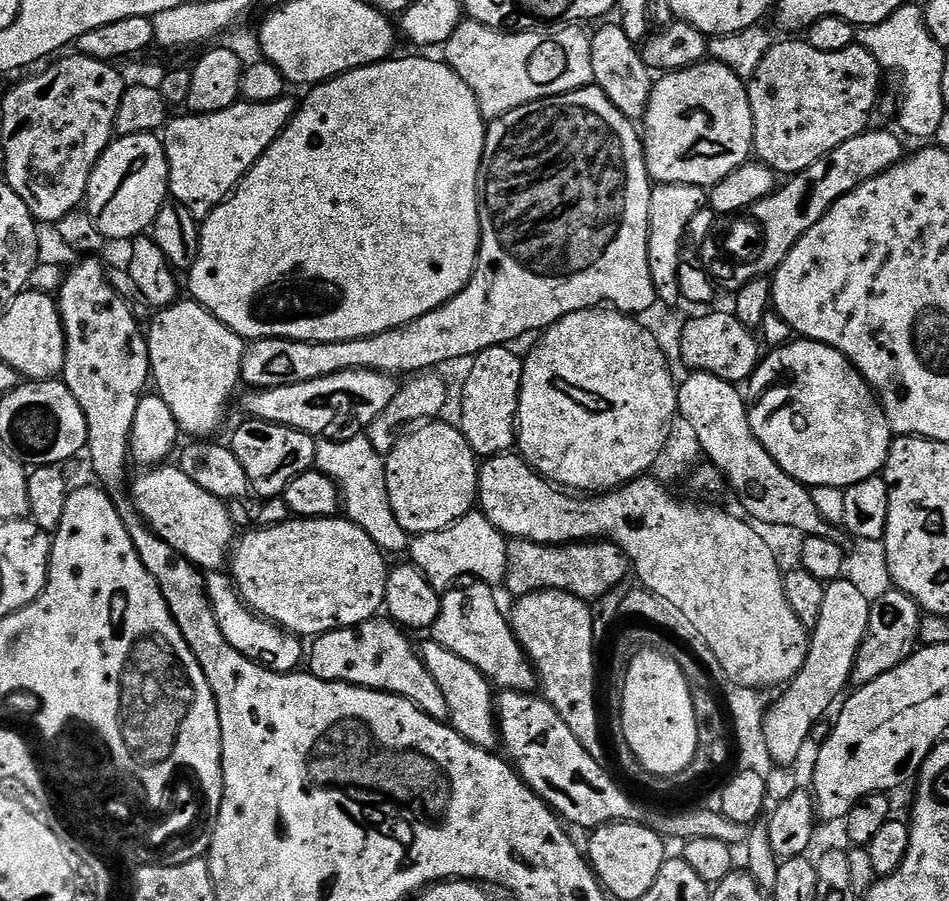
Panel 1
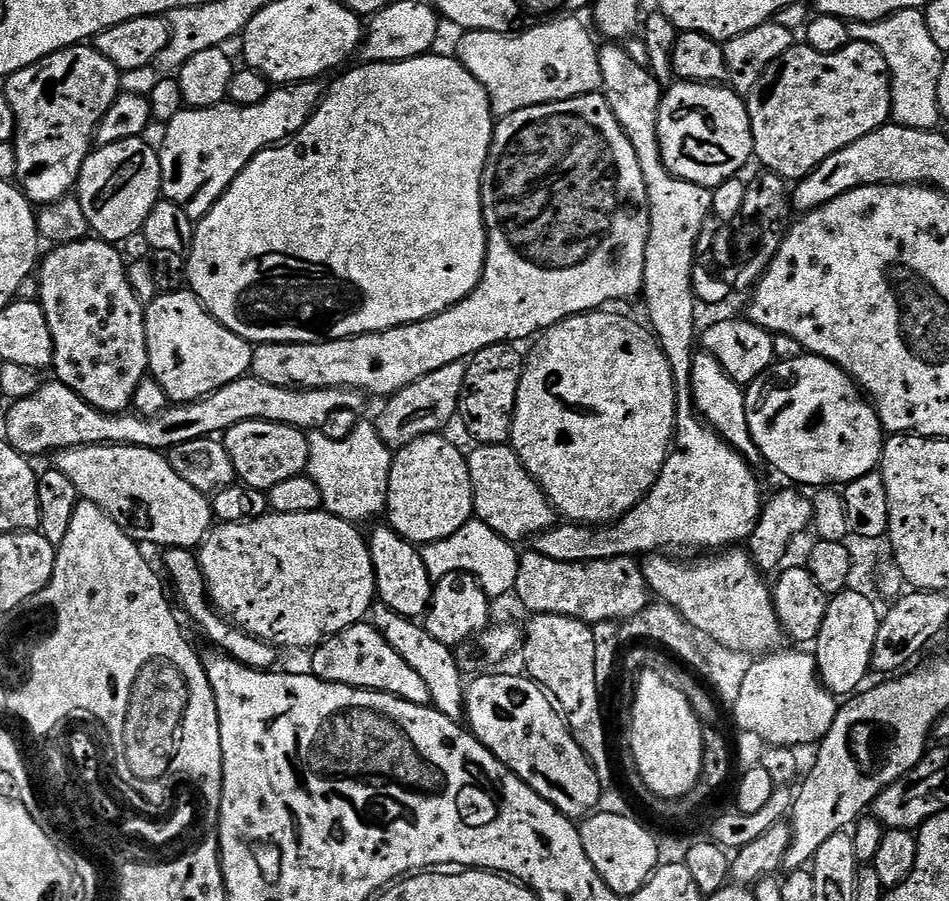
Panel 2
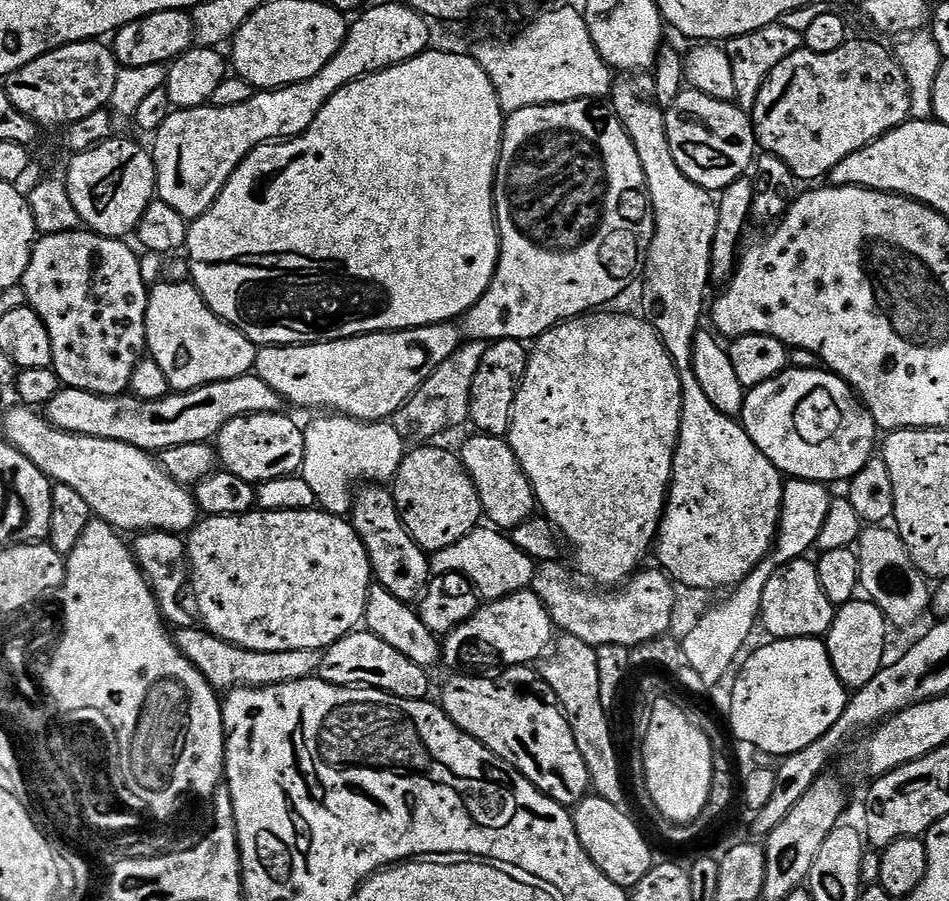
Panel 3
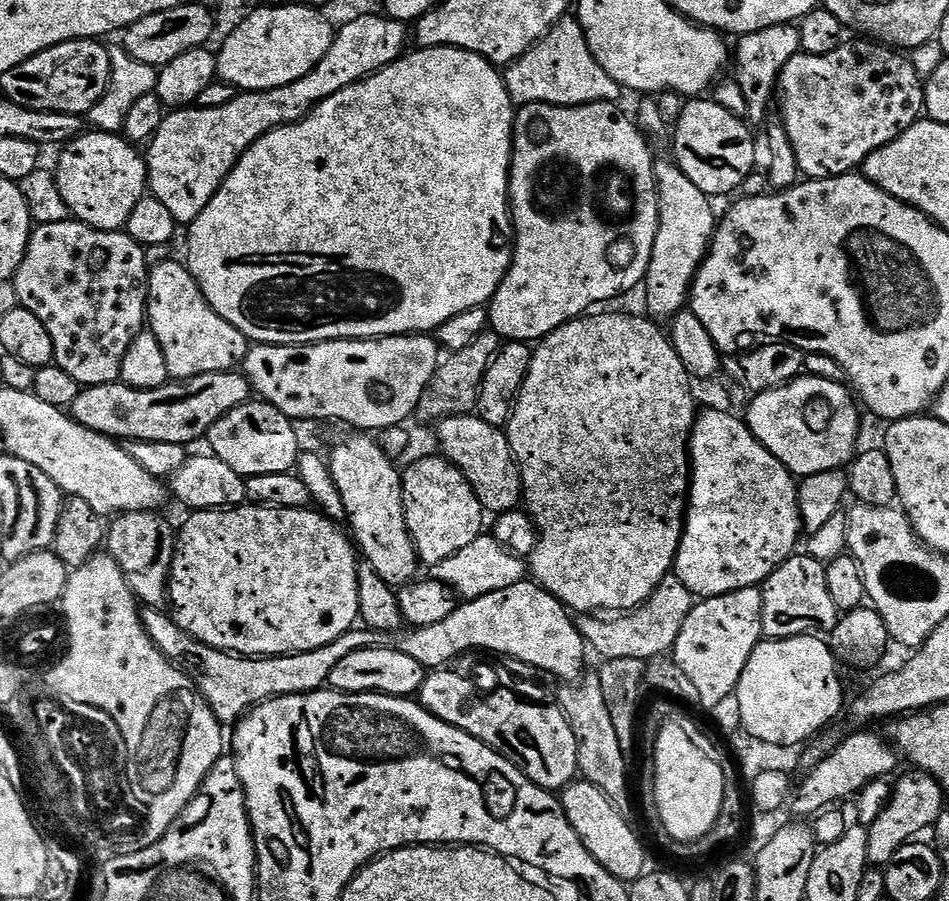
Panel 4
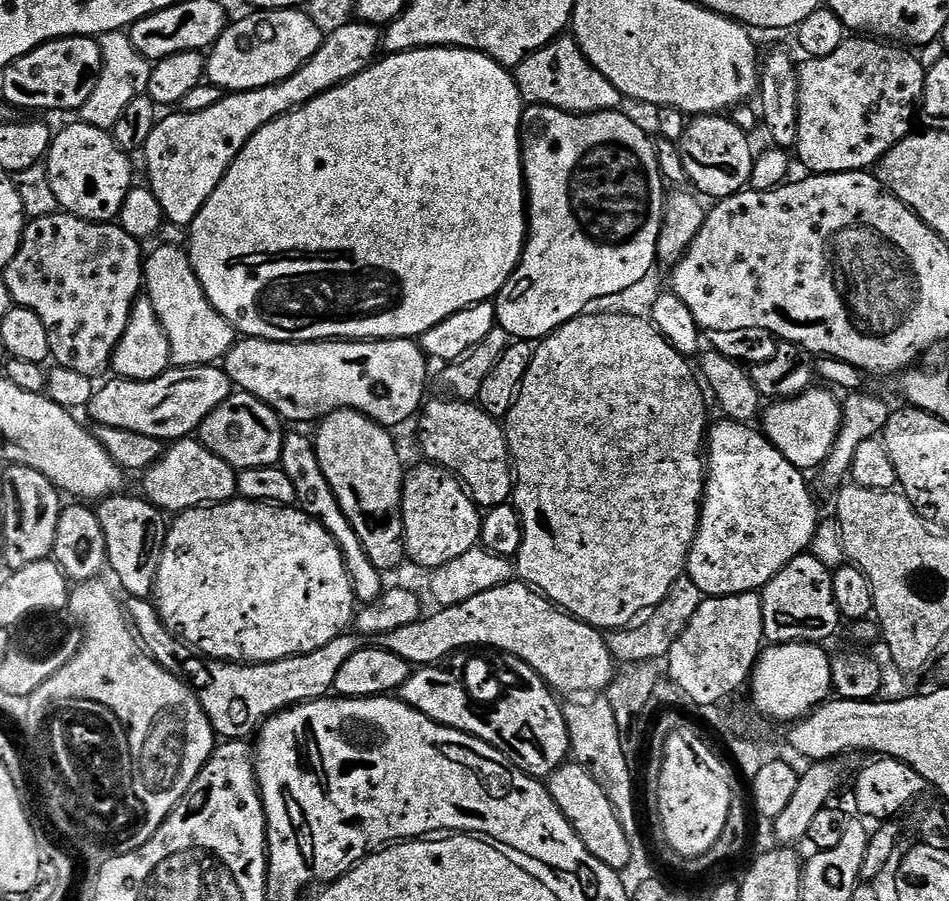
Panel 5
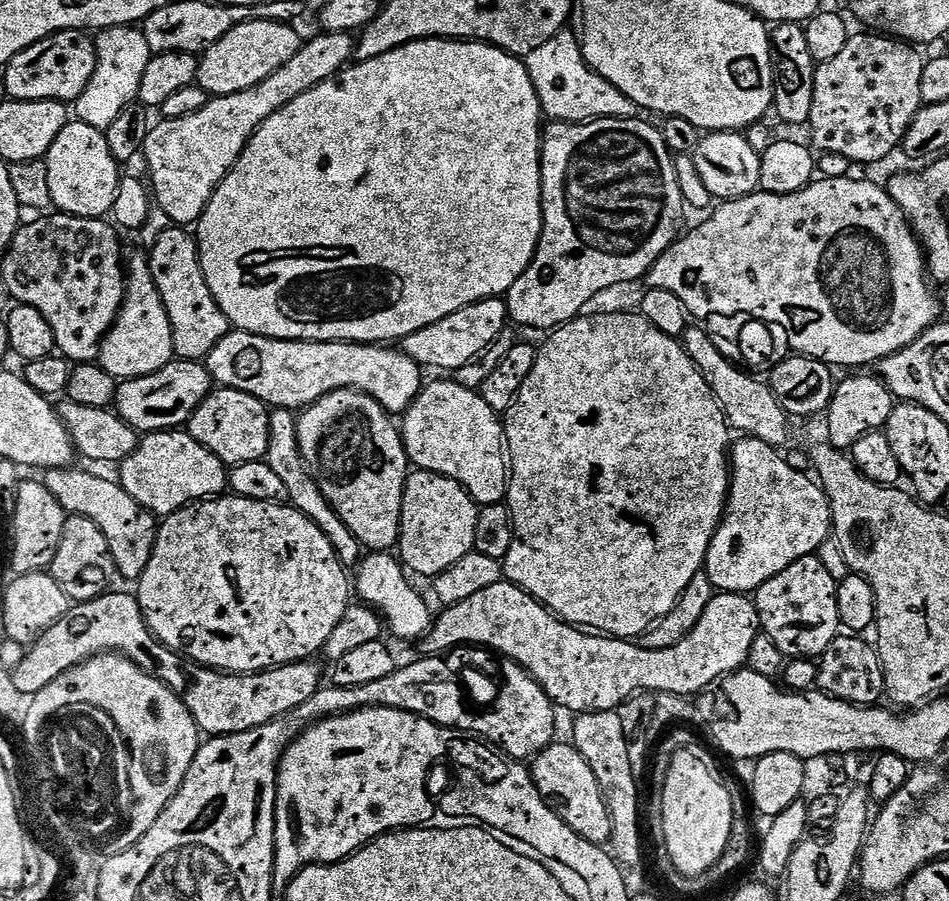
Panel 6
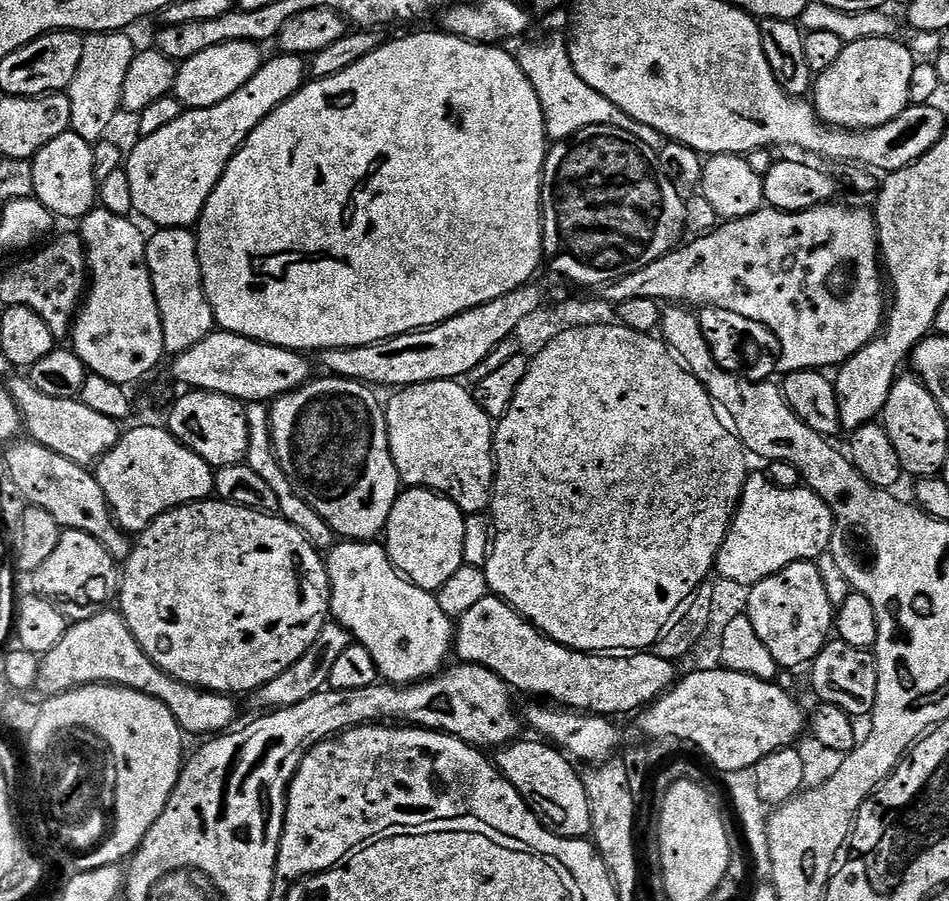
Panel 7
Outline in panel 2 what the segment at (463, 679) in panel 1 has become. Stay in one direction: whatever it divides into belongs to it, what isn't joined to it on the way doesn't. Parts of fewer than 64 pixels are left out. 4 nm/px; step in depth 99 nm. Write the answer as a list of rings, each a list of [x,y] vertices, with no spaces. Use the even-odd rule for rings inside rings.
[[[379,602],[373,603],[370,623],[382,633],[386,642],[390,642],[390,646],[394,646],[394,650],[398,650],[398,654],[402,654],[402,658],[406,658],[410,666],[414,666],[414,670],[418,670],[418,678],[422,678],[422,682],[430,686],[431,707],[446,714],[446,718],[457,722],[463,721],[466,716],[464,711],[466,680],[460,677],[463,676],[462,669],[456,661],[455,651],[430,635],[424,629],[423,623],[402,614],[394,614],[394,610]]]

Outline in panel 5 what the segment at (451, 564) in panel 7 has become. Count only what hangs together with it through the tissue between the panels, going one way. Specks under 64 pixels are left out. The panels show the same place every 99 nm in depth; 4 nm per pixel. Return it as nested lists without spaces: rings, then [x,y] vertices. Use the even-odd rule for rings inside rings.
[[[423,463],[417,468],[409,467],[404,477],[404,550],[409,561],[431,570],[454,562],[454,558],[462,558],[462,554],[480,544],[482,512],[448,469]]]

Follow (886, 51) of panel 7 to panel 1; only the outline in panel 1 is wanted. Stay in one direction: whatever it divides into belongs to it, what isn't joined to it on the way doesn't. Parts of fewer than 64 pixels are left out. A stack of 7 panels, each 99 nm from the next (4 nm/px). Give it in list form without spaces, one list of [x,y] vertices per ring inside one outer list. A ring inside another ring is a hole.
[[[784,38],[781,44],[780,41],[773,43],[746,84],[754,118],[752,146],[755,159],[765,168],[771,168],[773,173],[785,172],[785,177],[791,178],[797,172],[814,166],[814,162],[830,154],[830,150],[838,150],[842,142],[861,136],[869,127],[868,119],[876,108],[880,76],[882,69],[879,62],[873,54],[859,46],[827,52],[814,50],[814,46],[810,46],[804,38]]]

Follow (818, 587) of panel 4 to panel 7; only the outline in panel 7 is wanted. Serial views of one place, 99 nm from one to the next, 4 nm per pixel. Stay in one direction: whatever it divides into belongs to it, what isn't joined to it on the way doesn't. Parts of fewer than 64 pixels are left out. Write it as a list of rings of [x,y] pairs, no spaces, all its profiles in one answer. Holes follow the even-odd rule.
[[[800,560],[750,588],[746,611],[757,636],[769,648],[779,667],[796,670],[799,664],[811,665],[828,645],[834,632],[834,607],[827,597],[815,562]]]

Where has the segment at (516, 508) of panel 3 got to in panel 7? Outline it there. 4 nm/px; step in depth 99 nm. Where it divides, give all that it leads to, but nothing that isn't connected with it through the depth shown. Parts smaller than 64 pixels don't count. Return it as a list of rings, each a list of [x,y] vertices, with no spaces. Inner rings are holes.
[[[435,380],[429,384],[413,384],[410,388],[401,388],[395,393],[392,401],[387,401],[386,415],[388,417],[388,441],[392,457],[396,463],[396,469],[401,481],[408,488],[430,488],[434,492],[441,493],[451,498],[466,514],[480,514],[491,505],[494,491],[494,477],[496,475],[496,462],[494,459],[494,420],[482,410],[482,406],[471,391],[463,388],[460,380]]]

